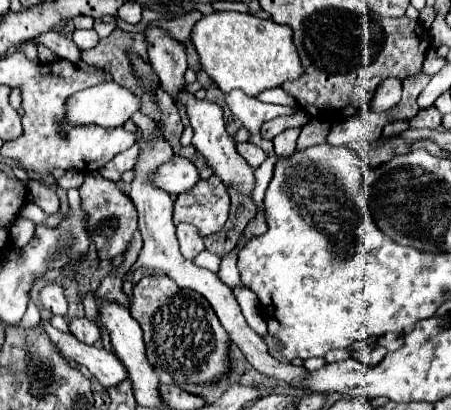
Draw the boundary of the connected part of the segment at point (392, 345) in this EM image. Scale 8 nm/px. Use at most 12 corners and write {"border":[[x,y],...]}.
{"border":[[388,333],[378,339],[388,353],[404,345],[402,335]]}

